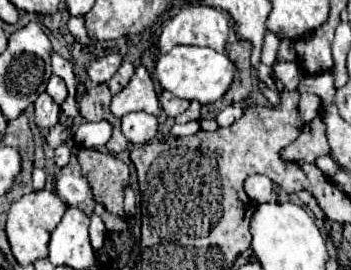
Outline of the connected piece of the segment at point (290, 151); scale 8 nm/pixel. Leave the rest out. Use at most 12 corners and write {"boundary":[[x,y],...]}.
{"boundary":[[317,116],[283,152],[293,162],[329,154],[325,122]]}

